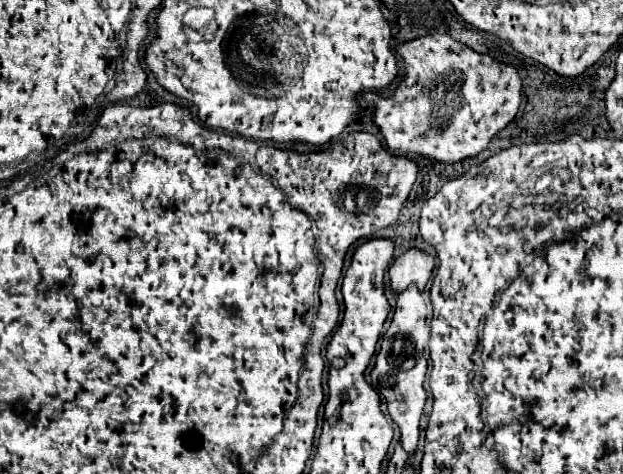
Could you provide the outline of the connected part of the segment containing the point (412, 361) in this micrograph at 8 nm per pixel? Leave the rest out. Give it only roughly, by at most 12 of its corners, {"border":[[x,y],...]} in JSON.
{"border":[[398,296],[370,384],[414,452],[426,402],[432,308]]}

